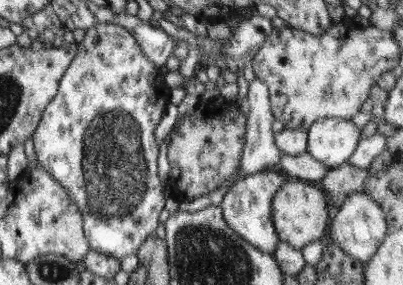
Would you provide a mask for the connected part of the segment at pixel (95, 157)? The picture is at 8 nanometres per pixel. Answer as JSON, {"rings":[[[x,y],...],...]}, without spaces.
{"rings":[[[115,23],[96,24],[96,26],[86,29],[84,39],[77,44],[76,54],[68,70],[64,72],[60,79],[57,93],[48,104],[48,107],[45,108],[41,122],[33,134],[34,150],[36,151],[36,157],[38,157],[37,162],[40,163],[44,171],[48,172],[66,190],[66,193],[70,195],[70,198],[80,209],[84,221],[84,234],[91,250],[110,256],[110,258],[121,260],[128,255],[137,255],[140,246],[150,235],[155,234],[159,224],[160,212],[162,212],[164,204],[166,204],[164,184],[157,177],[159,146],[156,144],[156,138],[154,138],[154,131],[156,131],[156,127],[162,121],[166,108],[170,104],[171,88],[166,85],[163,77],[161,69],[143,53],[136,37],[132,33]]]}

